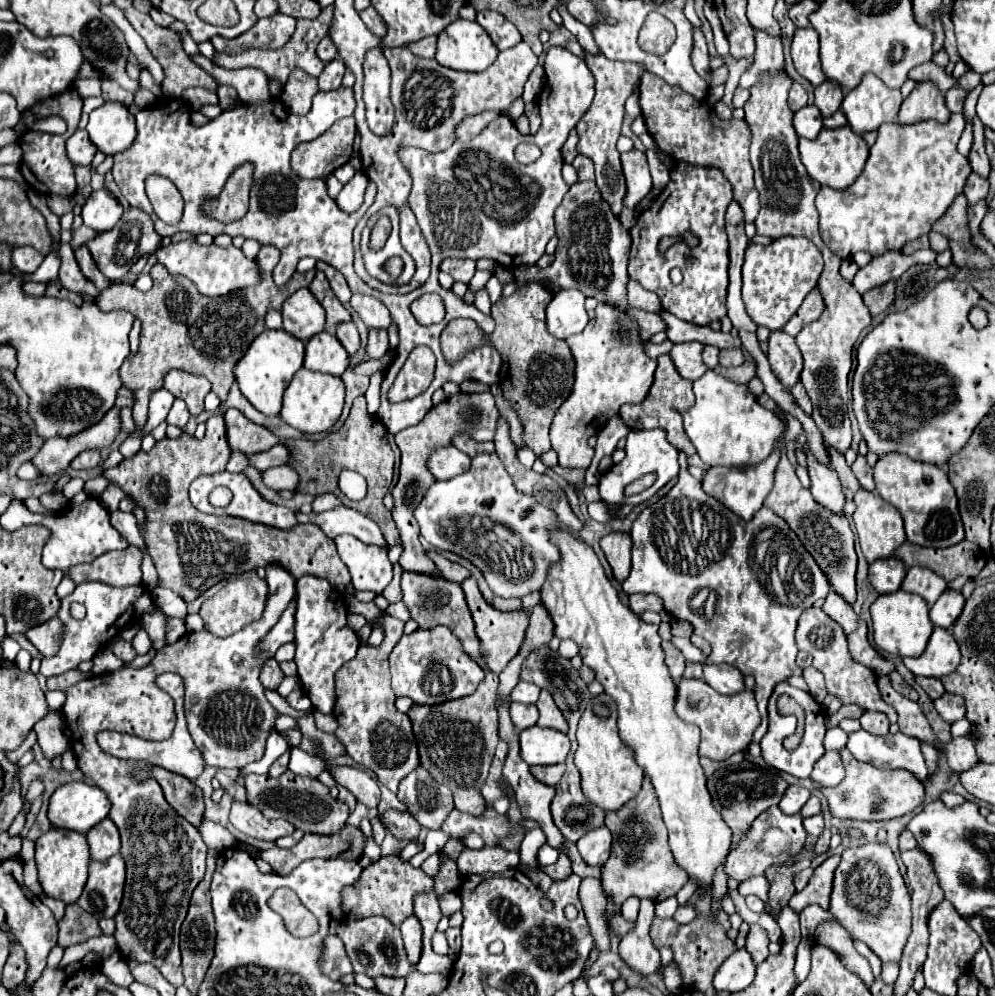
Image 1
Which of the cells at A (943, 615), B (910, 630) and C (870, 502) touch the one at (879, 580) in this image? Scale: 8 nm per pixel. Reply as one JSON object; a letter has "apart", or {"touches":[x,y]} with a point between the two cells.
{"A":"apart","B":{"touches":[890,593]},"C":{"touches":[882,558]}}

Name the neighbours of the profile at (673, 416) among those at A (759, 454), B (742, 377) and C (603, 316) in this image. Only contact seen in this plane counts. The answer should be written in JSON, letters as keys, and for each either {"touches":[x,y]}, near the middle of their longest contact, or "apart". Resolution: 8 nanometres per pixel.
{"A":{"touches":[686,412]},"B":"apart","C":{"touches":[650,386]}}

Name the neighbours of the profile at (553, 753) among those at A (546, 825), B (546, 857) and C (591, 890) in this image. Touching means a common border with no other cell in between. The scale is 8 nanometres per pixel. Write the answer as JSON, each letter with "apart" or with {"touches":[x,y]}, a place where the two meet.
{"A":{"touches":[519,751]},"B":"apart","C":"apart"}

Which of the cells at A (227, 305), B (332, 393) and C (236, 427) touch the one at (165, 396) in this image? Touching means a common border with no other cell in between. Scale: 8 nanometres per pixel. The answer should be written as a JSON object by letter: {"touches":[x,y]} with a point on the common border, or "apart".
{"A":{"touches":[147,410]},"B":"apart","C":"apart"}

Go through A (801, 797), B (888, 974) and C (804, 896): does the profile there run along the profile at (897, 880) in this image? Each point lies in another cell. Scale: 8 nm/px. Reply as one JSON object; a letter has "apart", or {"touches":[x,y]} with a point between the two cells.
{"A":"apart","B":{"touches":[890,961]},"C":{"touches":[831,882]}}

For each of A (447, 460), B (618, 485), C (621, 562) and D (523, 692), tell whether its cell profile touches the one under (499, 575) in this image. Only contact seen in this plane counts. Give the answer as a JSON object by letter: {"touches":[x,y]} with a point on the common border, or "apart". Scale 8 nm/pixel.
{"A":{"touches":[457,475]},"B":"apart","C":"apart","D":"apart"}

